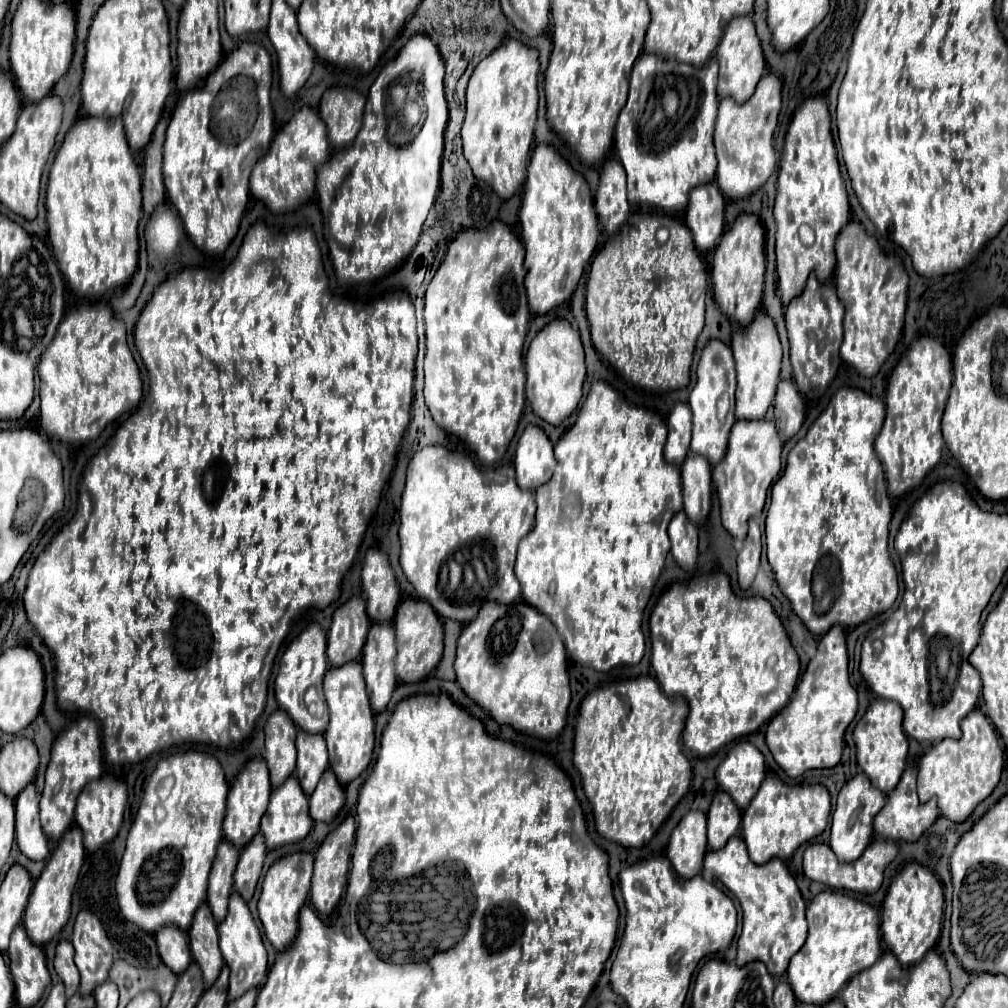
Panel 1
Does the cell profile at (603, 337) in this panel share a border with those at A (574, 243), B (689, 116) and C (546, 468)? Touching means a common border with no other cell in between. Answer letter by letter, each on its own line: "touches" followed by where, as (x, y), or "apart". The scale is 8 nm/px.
A: touches (591, 261)
B: touches (660, 212)
C: apart

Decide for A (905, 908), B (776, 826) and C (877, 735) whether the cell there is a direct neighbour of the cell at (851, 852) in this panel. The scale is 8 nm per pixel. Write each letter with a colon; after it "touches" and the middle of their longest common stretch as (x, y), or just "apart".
A: apart
B: touches (830, 820)
C: touches (872, 784)

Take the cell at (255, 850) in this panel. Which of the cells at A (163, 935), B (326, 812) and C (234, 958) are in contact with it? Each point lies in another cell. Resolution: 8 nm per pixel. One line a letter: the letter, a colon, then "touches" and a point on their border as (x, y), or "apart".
A: apart
B: apart
C: touches (240, 895)

